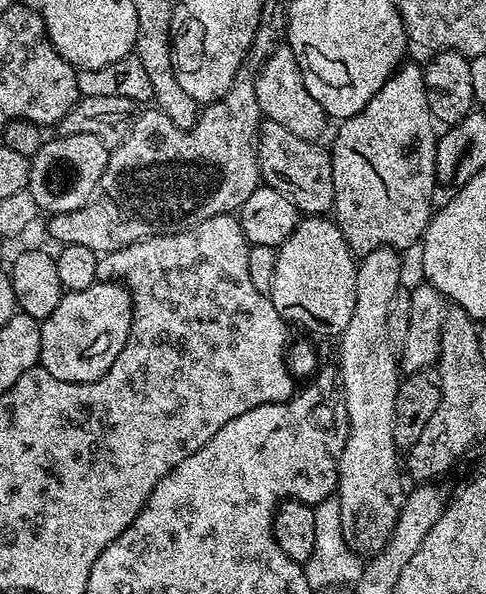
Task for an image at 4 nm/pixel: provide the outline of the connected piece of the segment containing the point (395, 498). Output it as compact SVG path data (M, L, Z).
M389 246L361 255L356 272L356 308L352 308L352 320L348 320L348 328L344 328L339 341L342 343L338 346L336 366L340 371L342 395L350 431L348 440L344 444L344 452L340 452L338 461L336 499L339 504L343 538L350 549L359 556L373 556L381 552L400 516L404 497L403 475L400 473L400 450L394 445L392 436L396 394L400 381L400 362L396 357L395 347L391 346L388 340L388 304L400 289L401 282L398 281L402 278L402 262L398 258L401 258L399 251L391 250Z

